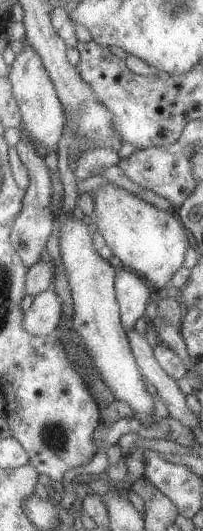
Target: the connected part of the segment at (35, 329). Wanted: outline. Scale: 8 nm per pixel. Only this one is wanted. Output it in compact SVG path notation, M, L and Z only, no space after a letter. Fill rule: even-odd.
M53 289L34 297L30 307L25 311L23 327L37 337L45 337L57 332L63 321L63 303Z

